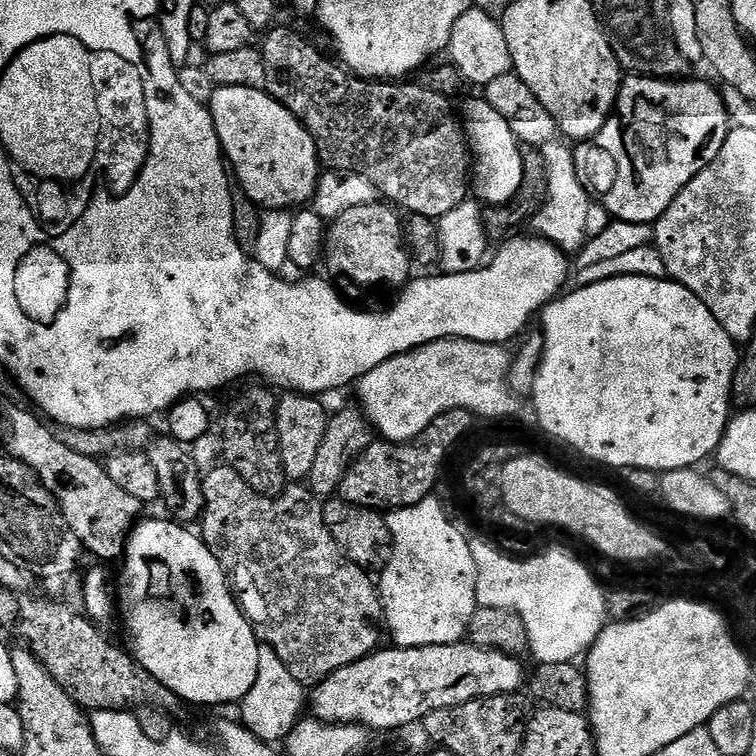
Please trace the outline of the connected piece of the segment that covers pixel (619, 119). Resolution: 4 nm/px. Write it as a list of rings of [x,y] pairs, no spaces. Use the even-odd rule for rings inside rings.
[[[625,75],[620,81],[615,114],[590,140],[577,143],[574,148],[576,173],[589,197],[595,198],[608,211],[609,217],[628,223],[655,225],[674,198],[722,150],[730,131],[726,106],[719,91],[704,80],[677,78],[655,80],[653,76]]]

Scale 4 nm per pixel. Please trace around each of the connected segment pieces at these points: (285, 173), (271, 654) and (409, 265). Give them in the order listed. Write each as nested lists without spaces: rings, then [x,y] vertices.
[[[226,86],[215,89],[210,111],[227,163],[234,169],[235,179],[236,176],[240,179],[239,187],[255,204],[264,210],[296,210],[311,201],[322,165],[310,134],[304,129],[302,122],[298,122],[298,118],[294,118],[294,114],[286,110],[286,106],[269,96],[263,88]]]
[[[264,646],[258,654],[258,678],[254,678],[254,686],[250,686],[239,708],[239,719],[244,727],[262,743],[276,746],[288,737],[290,730],[294,730],[302,718],[303,712],[300,711],[306,708],[306,688],[298,682],[298,678],[294,678],[294,674],[290,674],[290,670],[286,670],[286,662],[278,658],[273,648]]]
[[[384,202],[346,210],[346,214],[327,225],[322,264],[328,267],[329,277],[337,276],[360,292],[399,293],[414,269],[414,261],[404,245],[401,213]]]

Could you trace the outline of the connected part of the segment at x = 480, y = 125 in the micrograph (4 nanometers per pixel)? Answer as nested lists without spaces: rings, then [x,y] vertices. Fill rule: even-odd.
[[[477,98],[465,102],[462,127],[470,153],[470,188],[475,199],[488,206],[510,202],[518,194],[518,186],[522,186],[521,143],[510,130],[510,122],[488,100]]]

